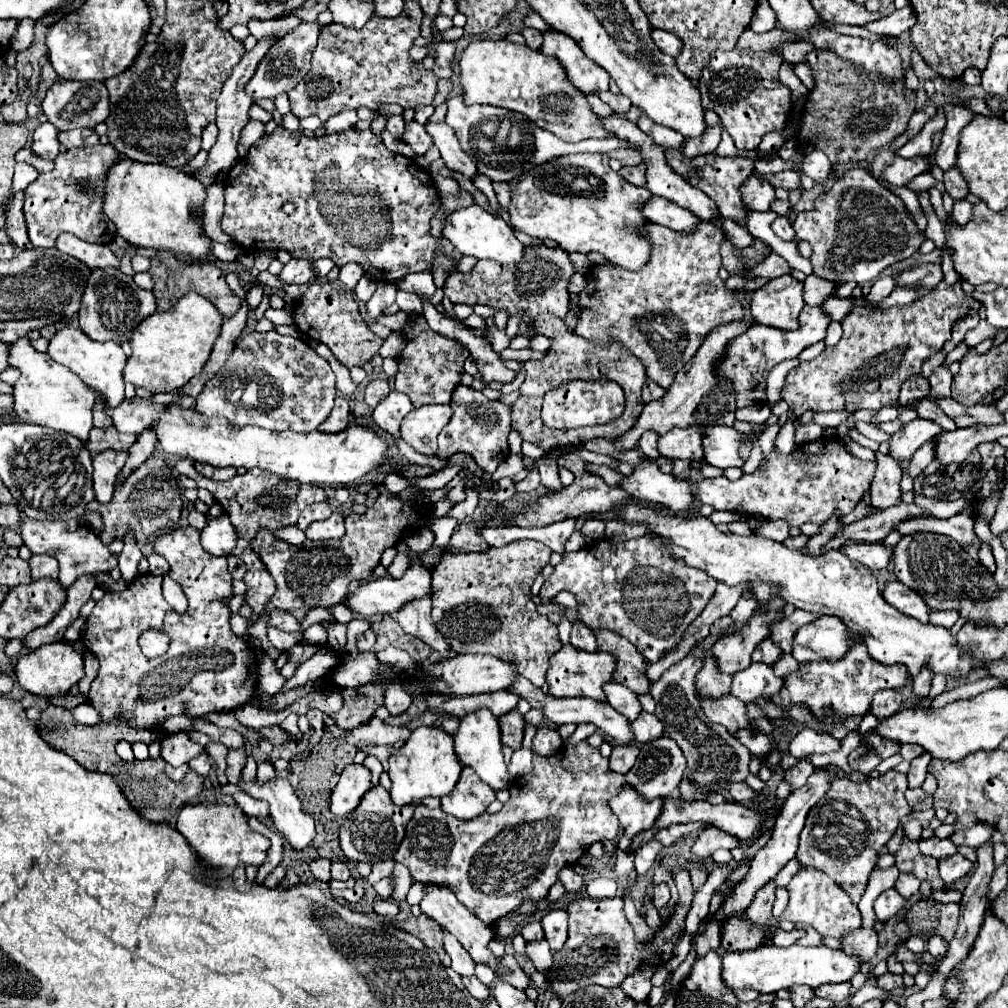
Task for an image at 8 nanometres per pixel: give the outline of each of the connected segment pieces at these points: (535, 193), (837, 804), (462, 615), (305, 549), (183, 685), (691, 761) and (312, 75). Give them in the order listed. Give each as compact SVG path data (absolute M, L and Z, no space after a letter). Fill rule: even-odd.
M577 153L537 165L521 177L511 193L509 215L515 229L531 237L553 239L569 253L597 251L623 269L639 271L647 265L651 243L643 227L649 223L641 207L651 199L651 191L625 181L609 167L605 155Z
M893 769L871 777L867 783L837 779L823 801L807 815L797 851L799 861L829 875L851 897L853 905L857 905L881 849L893 837L901 819L911 813L911 807L905 801L905 789L907 775Z
M519 539L505 547L491 549L487 553L445 553L439 565L431 571L433 577L433 621L439 633L445 637L447 645L455 653L485 653L505 661L513 661L519 675L527 677L533 685L541 687L545 683L545 671L549 667L549 657L561 649L557 635L557 625L549 621L547 615L537 611L531 601L531 585L543 565L549 563L551 549L539 541Z
M383 483L373 485L379 491L379 497L371 509L367 509L357 519L345 519L345 535L341 539L327 541L305 541L303 545L291 545L287 541L277 539L267 529L261 529L257 537L251 541L253 551L259 553L261 561L267 565L269 573L277 583L277 591L271 597L271 603L283 611L297 611L301 607L329 607L341 603L347 585L351 581L369 581L373 577L375 567L381 563L381 553L389 547L395 547L409 535L421 529L427 521L421 505L423 497L401 499L397 493L391 493L383 487Z
M191 525L153 537L155 553L165 557L165 561L169 563L167 575L173 577L173 581L177 581L183 593L187 595L189 607L183 615L175 613L169 607L169 603L161 597L163 575L139 575L129 583L125 591L121 593L107 591L105 597L95 603L85 623L81 643L99 659L99 665L101 665L99 675L95 677L91 691L87 695L87 705L99 711L101 721L123 719L129 727L153 731L161 727L169 717L179 713L185 713L189 717L203 717L211 711L235 711L257 697L255 651L247 645L243 637L237 637L229 625L231 609L227 605L227 599L231 599L235 593L233 593L233 577L227 571L227 557L207 555L207 551L201 549L199 537L201 537L201 531ZM149 629L167 633L171 639L167 653L157 659L145 657L139 647L139 637Z
M701 653L687 655L683 661L671 665L671 669L667 669L663 677L659 677L659 681L651 685L649 691L657 703L655 715L663 721L665 735L677 741L687 759L687 769L679 785L681 801L705 799L709 793L719 793L723 787L735 781L743 781L749 775L751 761L749 749L743 747L739 741L735 741L727 733L727 729L723 729L723 725L707 721L695 691L695 675L699 669L701 669Z
M407 1L405 9L397 17L373 17L363 29L353 31L353 29L343 29L337 23L321 27L319 43L313 49L313 59L311 59L311 71L303 77L303 81L289 91L289 101L291 101L291 111L297 117L307 117L307 115L317 115L321 121L327 121L331 115L341 113L343 109L359 109L367 107L377 111L383 105L389 103L399 103L403 107L419 107L419 105L431 105L433 97L437 93L437 77L433 71L425 69L421 63L413 61L409 57L409 49L413 47L413 41L419 37L419 25L421 25L423 13L421 7L415 1Z

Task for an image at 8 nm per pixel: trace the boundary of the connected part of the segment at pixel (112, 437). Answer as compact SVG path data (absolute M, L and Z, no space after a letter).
M113 427L107 429L91 429L89 441L85 443L85 447L91 451L91 455L97 455L101 451L129 451L129 447L135 443L135 435L131 433L119 433Z

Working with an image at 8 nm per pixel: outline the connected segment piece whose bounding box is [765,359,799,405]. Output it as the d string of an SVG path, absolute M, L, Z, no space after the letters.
M791 359L791 361L783 361L777 365L777 369L773 369L769 375L767 375L767 405L775 405L781 401L781 389L785 385L785 377L787 373L797 367L799 361L797 359Z

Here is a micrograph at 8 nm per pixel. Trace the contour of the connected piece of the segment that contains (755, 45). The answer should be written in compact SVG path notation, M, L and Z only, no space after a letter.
M745 29L745 31L741 33L735 49L765 51L765 49L769 49L769 47L775 47L775 45L787 41L787 37L789 37L789 33L783 33L783 35L781 35L781 31L775 31L775 29L773 29L773 31L767 31L767 33L761 33L761 35L755 33L755 31L751 31L751 29Z

